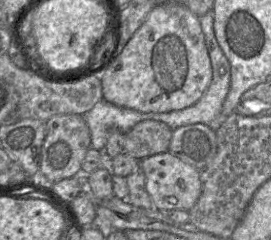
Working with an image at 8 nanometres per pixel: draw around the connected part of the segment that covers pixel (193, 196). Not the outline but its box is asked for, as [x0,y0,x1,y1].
[140,151,202,211]

